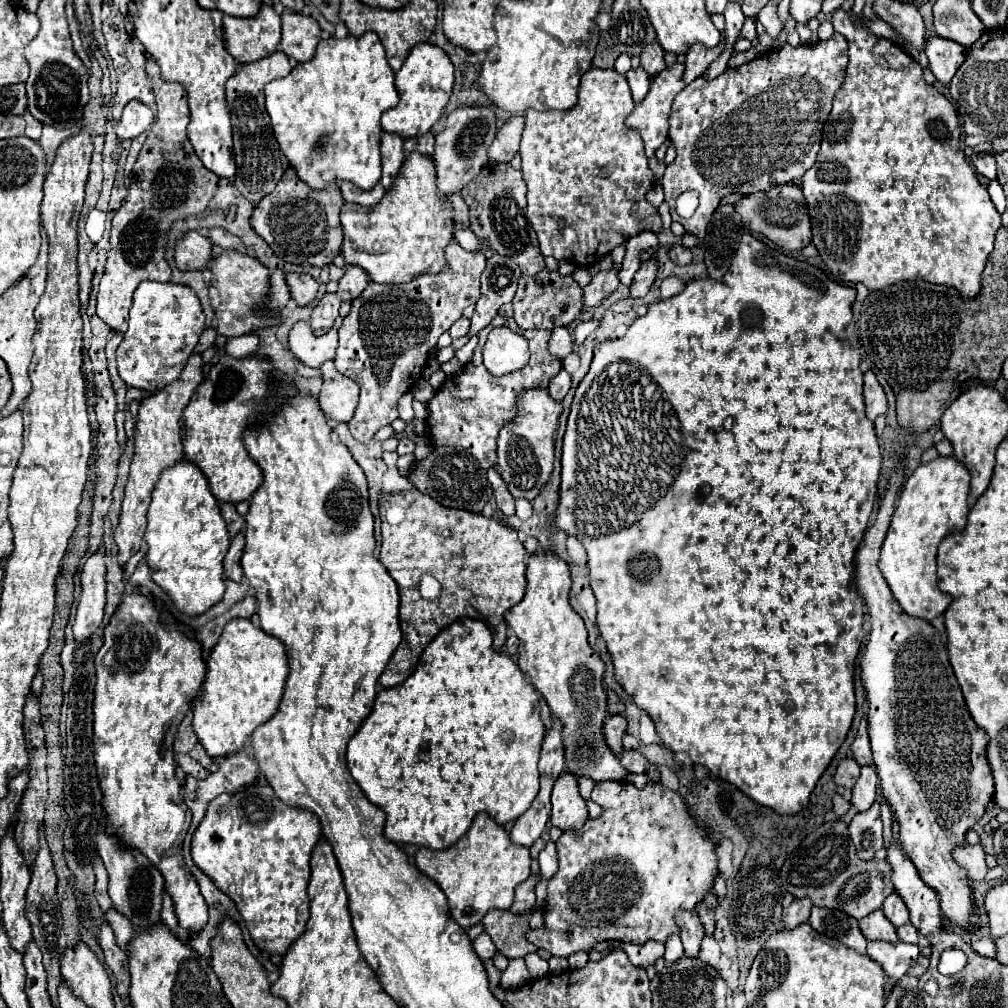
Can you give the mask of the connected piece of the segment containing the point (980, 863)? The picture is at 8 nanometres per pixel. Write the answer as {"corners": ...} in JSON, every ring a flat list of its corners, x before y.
{"corners":[[967,842,959,844,959,846,953,848,951,856,967,872,969,880,981,882,985,878,985,874,987,874,989,868,985,864,985,852,983,852,981,844,975,844,975,846,971,846]]}

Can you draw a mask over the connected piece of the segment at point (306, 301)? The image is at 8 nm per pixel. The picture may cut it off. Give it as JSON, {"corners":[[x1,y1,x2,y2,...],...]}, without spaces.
{"corners":[[285,274,289,290,291,290,291,298,299,304,299,306,309,306,315,296,317,296,317,282,309,276,309,274]]}

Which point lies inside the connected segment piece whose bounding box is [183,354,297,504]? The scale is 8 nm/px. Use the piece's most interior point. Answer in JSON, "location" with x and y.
{"location":[239,392]}

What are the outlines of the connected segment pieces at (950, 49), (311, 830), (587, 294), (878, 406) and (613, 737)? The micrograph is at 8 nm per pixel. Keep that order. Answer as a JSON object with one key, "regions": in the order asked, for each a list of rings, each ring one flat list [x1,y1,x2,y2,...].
{"regions":[[[933,36,925,42,925,54,929,58,931,72,941,84,949,84,957,68,967,58,967,50,961,44,951,42,947,38,939,38,939,36]],[[251,784,235,794,217,796,209,808,199,828,193,834,191,856,193,862,215,882,215,886,225,892,239,908,253,942,267,952,285,954,287,948,305,932,309,918,309,860,311,852,321,838,321,826,315,814,299,808,285,806,271,786]],[[613,266,593,276,589,286,583,288,583,310,597,306,603,298,607,298,619,286,619,270,621,270,619,266]],[[871,370,865,372,865,406,869,420,875,420,887,412,887,396]],[[615,714,615,716,607,716,605,722,603,722,603,736,605,736,605,742,609,746,611,752,619,754,621,752,621,738,625,734,625,728,627,728,627,722,623,716]]]}

